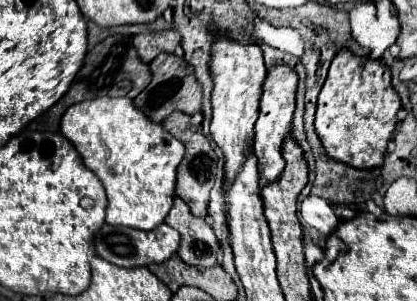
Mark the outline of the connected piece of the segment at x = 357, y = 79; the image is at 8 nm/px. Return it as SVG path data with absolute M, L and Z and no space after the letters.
M343 49L329 65L319 93L315 131L329 157L355 169L373 169L383 163L387 145L397 127L401 99L391 87L391 73L381 61L357 57Z

